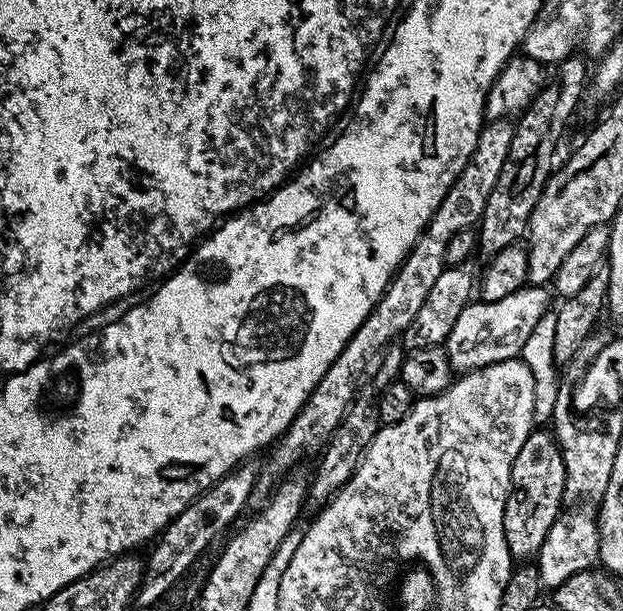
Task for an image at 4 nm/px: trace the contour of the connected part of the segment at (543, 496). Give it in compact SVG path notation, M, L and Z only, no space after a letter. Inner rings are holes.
M534 428L527 439L523 439L523 447L519 447L515 463L511 463L509 494L503 511L503 535L514 562L532 562L540 553L547 531L551 531L566 504L566 479L567 471L563 467L563 455L556 437L548 428Z

